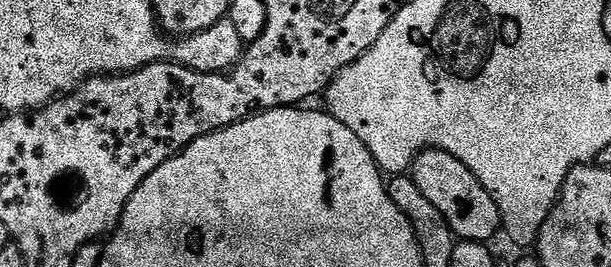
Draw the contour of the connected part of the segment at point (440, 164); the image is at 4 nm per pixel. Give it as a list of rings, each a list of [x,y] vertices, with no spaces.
[[[425,149],[417,155],[409,175],[415,180],[417,187],[421,187],[425,199],[429,199],[433,207],[437,207],[441,219],[445,219],[459,241],[487,243],[495,232],[500,232],[501,222],[497,203],[493,203],[493,195],[489,195],[489,191],[485,191],[485,187],[477,183],[477,175],[473,175],[473,171],[469,171],[469,167],[461,163],[461,159],[453,159],[453,155],[440,149]]]

